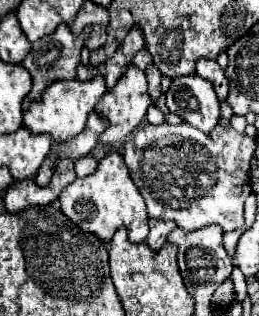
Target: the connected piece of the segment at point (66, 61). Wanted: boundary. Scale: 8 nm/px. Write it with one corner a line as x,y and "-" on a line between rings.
60,25
54,35
48,35
32,45
32,51
22,61
22,67
32,75
32,91
24,99
24,111
28,105
42,97
42,91
58,79
74,79
80,65
80,49
74,45
74,35
68,25

